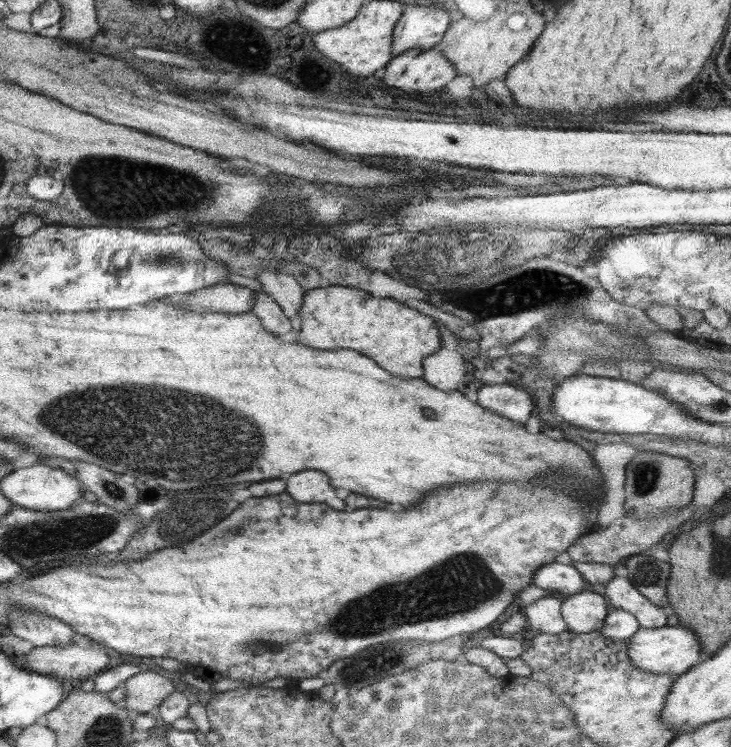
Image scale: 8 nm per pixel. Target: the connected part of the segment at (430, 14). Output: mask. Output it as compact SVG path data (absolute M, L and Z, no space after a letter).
M418 4L404 5L391 34L391 56L397 56L411 48L431 49L437 46L449 26L450 13L451 11L443 8L441 4L427 7Z

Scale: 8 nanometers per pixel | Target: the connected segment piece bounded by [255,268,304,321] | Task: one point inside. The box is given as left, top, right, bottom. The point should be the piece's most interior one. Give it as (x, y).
(284, 290)

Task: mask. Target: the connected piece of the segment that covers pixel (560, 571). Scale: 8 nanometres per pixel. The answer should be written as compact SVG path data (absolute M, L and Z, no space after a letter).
M553 561L535 571L532 584L547 593L557 592L561 596L571 596L585 591L586 582L579 576L579 572L573 565Z

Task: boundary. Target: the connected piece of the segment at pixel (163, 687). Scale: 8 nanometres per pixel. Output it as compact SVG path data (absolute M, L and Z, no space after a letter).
M150 669L130 676L123 685L126 697L122 701L123 707L138 714L149 714L149 710L158 707L171 691L179 689L176 682Z

